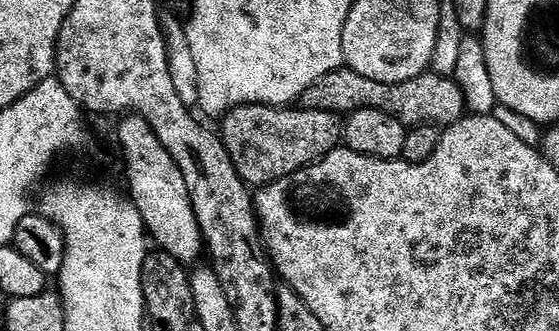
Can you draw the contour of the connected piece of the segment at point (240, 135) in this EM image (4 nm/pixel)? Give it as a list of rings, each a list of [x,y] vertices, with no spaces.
[[[247,104],[233,107],[222,119],[219,134],[239,178],[247,186],[260,189],[330,154],[335,147],[333,139],[343,133],[344,118],[335,111]]]

